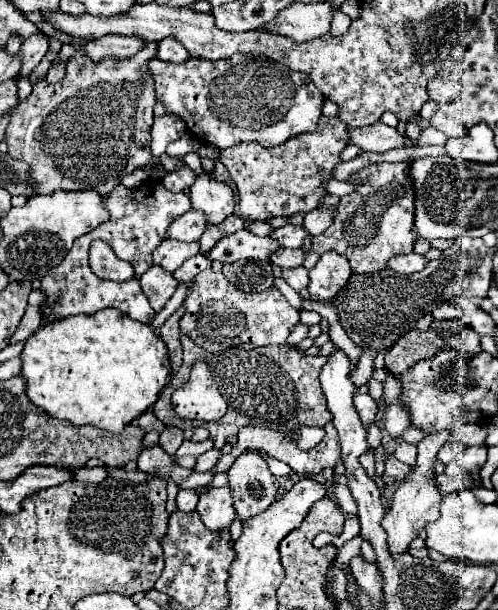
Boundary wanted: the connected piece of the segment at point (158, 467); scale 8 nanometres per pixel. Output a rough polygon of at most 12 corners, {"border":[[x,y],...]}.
{"border":[[160,446],[142,450],[138,470],[182,482],[192,470],[180,468]]}

